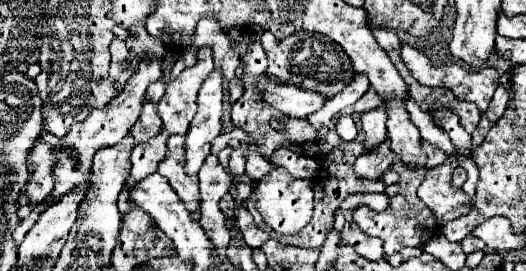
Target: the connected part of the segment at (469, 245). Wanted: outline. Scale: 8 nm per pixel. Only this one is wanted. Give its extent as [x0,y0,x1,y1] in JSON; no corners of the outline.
[462,234,486,254]

